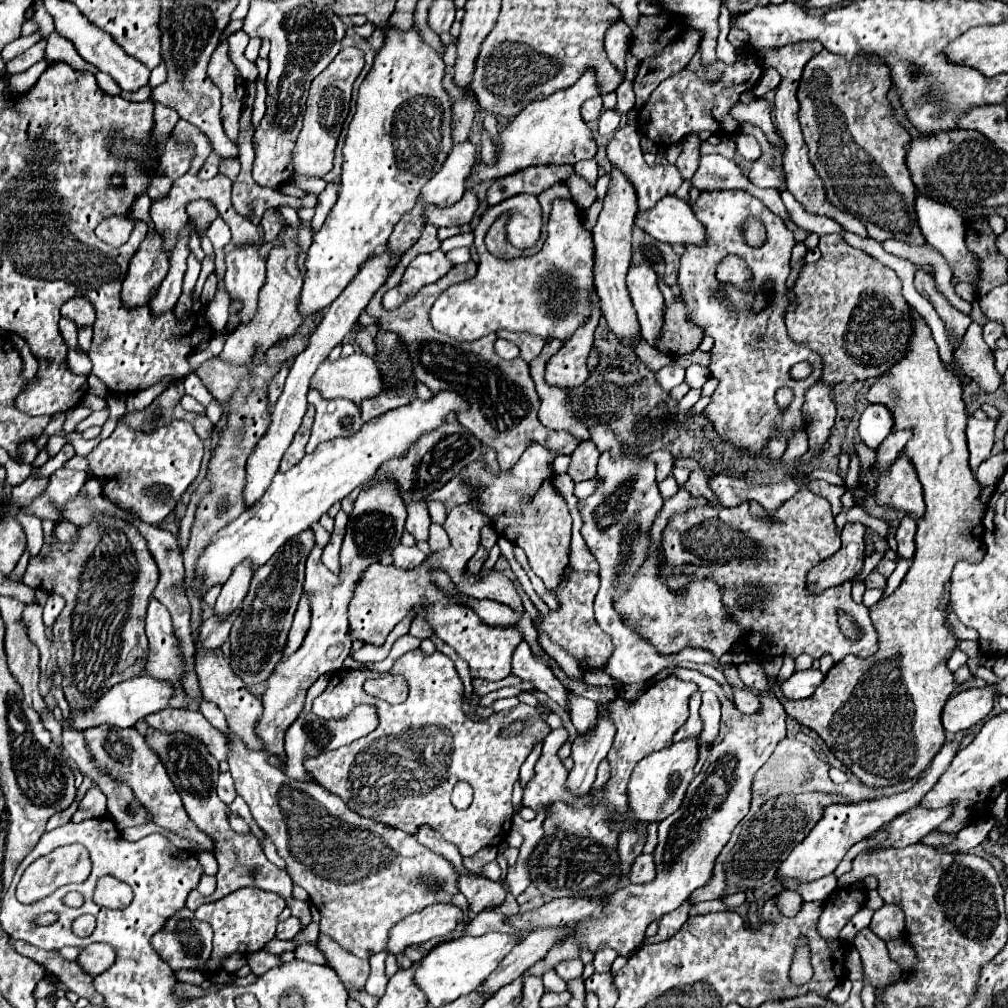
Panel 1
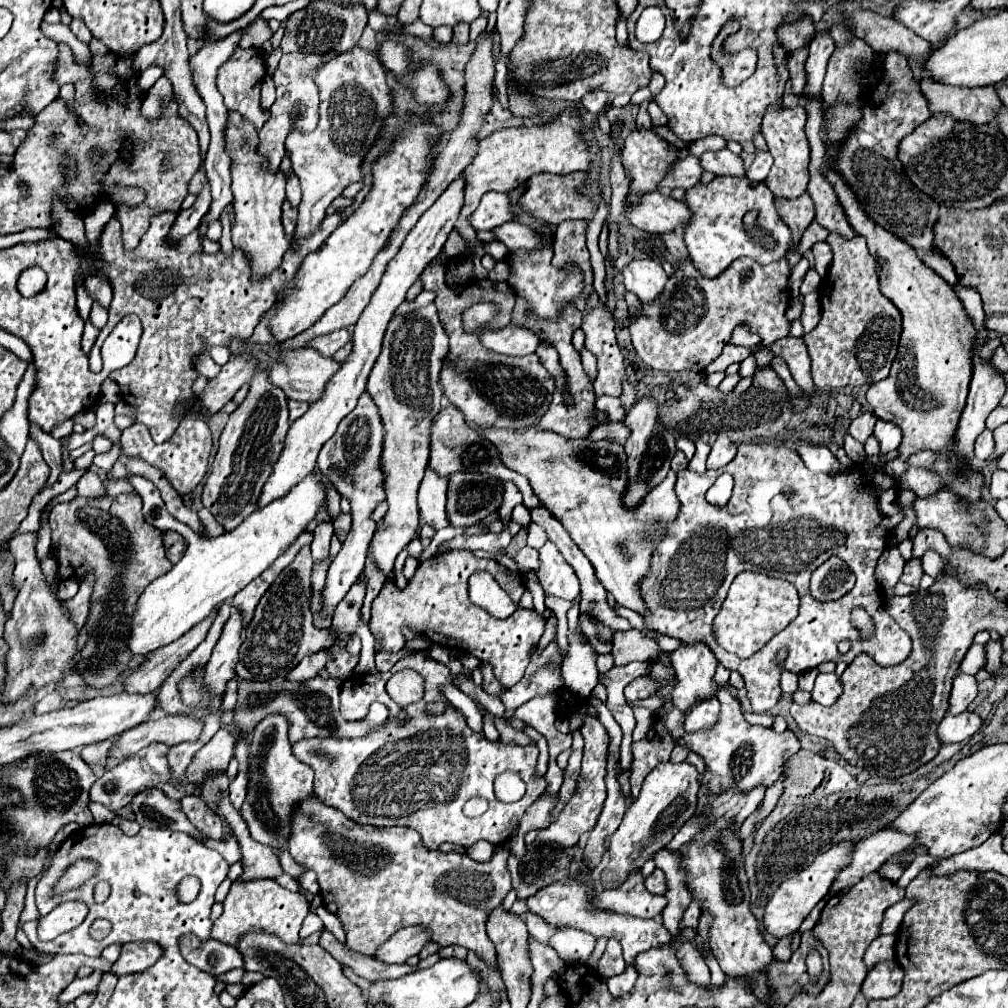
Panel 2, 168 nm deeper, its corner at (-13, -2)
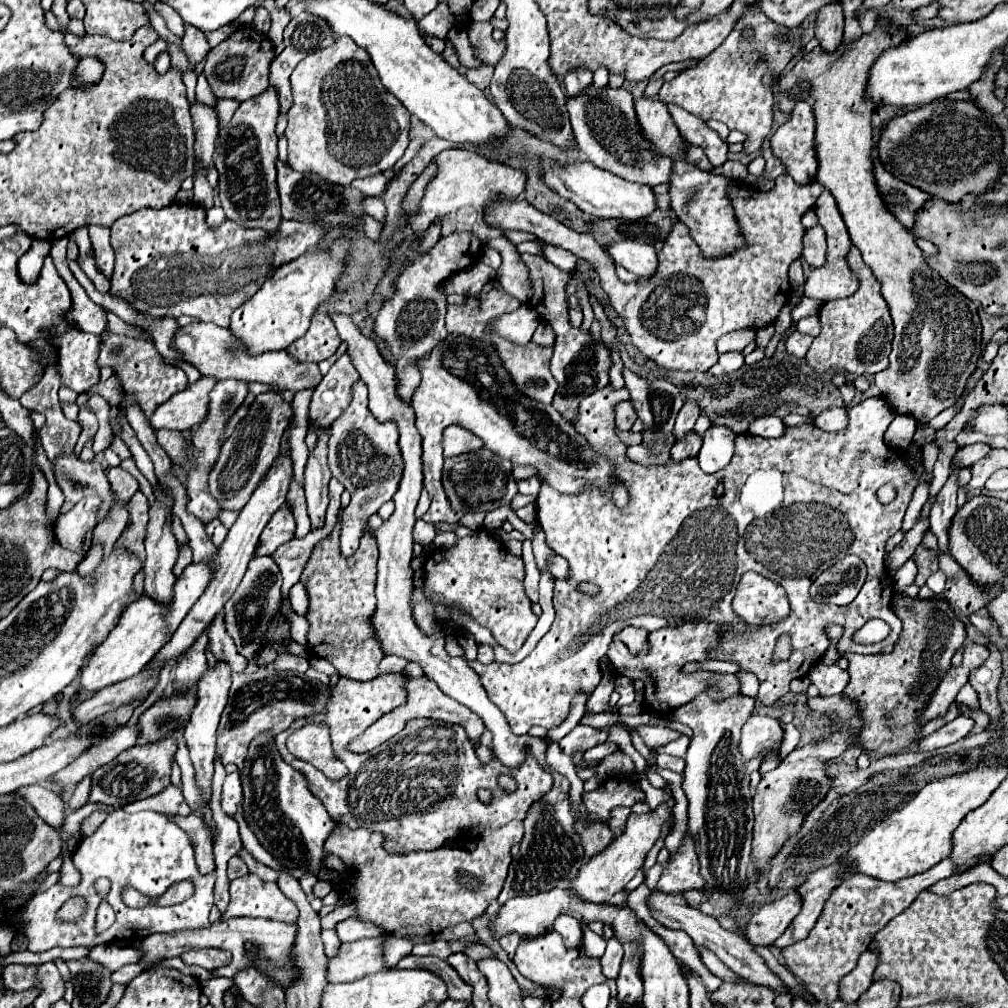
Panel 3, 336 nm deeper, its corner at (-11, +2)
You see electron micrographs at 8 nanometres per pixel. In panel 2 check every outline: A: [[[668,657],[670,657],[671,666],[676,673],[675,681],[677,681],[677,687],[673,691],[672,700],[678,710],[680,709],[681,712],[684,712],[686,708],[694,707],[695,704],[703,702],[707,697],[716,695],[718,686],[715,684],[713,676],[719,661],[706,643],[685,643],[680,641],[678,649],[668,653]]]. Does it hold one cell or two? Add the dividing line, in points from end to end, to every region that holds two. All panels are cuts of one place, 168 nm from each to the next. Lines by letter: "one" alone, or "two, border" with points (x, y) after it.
A: one

